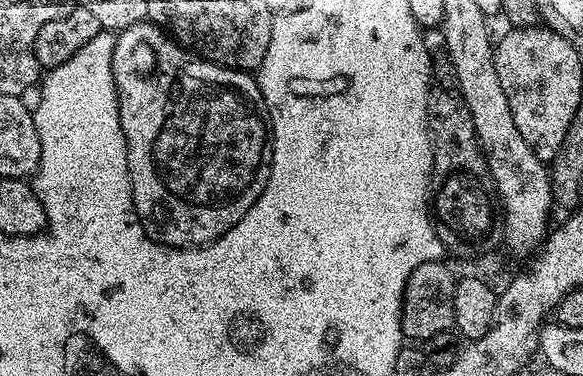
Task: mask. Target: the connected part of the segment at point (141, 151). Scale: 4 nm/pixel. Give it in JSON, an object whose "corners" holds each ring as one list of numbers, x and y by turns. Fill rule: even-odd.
{"corners":[[148,21,139,25,131,25,129,31,120,32,115,45,113,76,117,86,123,137,127,141,127,161,129,162,133,205,136,207,138,215,150,228,158,227,158,231,155,231,156,238,169,247,203,247,206,243,213,243,249,212,251,205,255,205,255,201,263,193,263,189,271,177,271,165,273,164,271,124,267,118,261,86,248,71,237,71,234,67,220,67,217,63,202,59,200,55,187,53,176,39,162,31,156,23]]}

